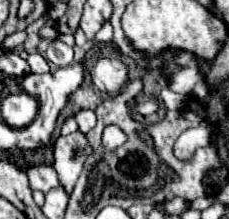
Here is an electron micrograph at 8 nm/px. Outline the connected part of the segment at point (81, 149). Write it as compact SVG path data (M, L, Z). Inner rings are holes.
M73 132L55 142L55 170L59 174L59 182L67 194L73 192L73 186L81 174L83 160L87 156L87 140L81 132Z

